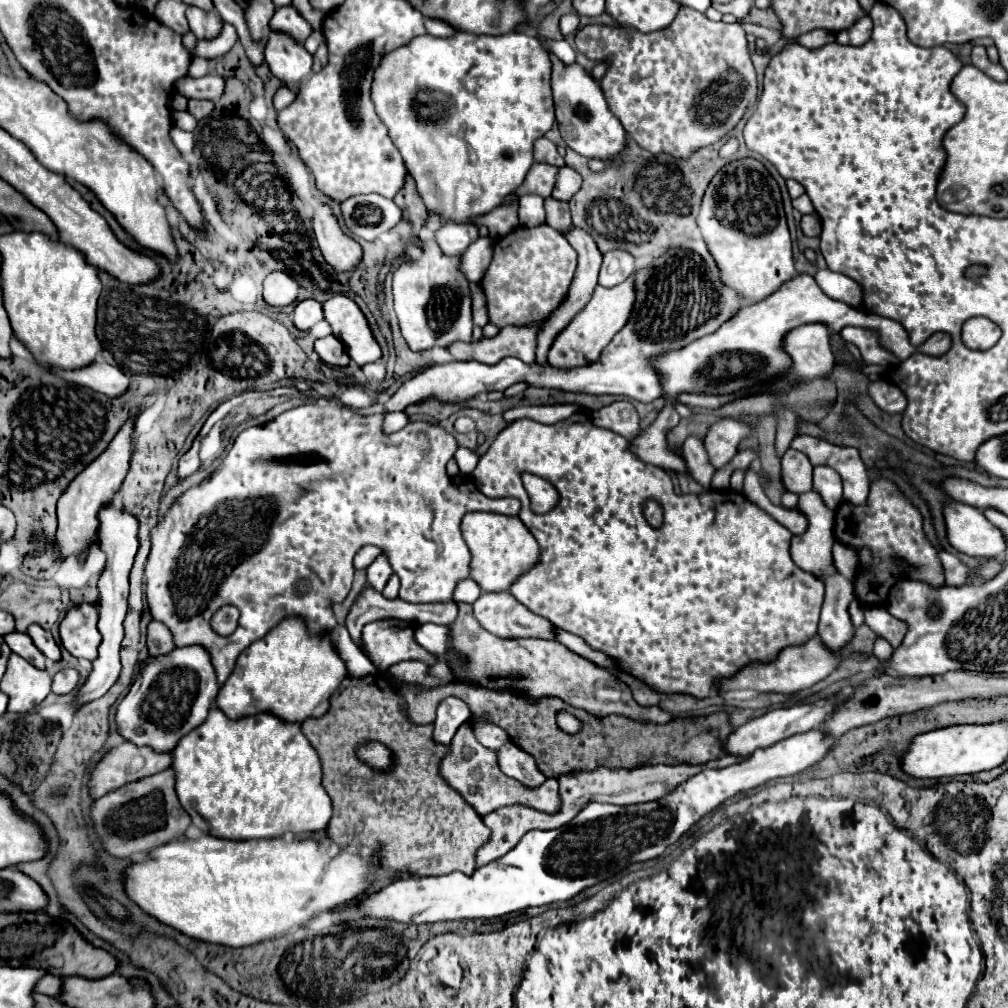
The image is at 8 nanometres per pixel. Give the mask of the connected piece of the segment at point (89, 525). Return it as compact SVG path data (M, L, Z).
M130 418L120 432L114 436L112 444L92 462L88 464L74 480L72 484L66 486L62 496L58 498L56 512L58 512L58 546L62 552L62 558L70 554L80 554L86 552L92 544L96 544L96 516L98 508L104 504L110 504L112 494L120 488L122 480L126 478L130 458L132 458L132 436L134 436L134 418Z

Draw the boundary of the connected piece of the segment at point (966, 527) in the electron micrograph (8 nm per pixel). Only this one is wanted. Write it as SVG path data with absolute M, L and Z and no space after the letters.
M952 502L944 510L950 544L968 556L1002 558L1006 552L1006 538L1000 528L986 520L986 516L962 502Z

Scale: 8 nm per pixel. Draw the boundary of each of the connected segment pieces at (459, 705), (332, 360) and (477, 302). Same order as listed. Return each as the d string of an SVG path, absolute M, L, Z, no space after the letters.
M448 698L438 708L438 718L434 722L434 740L448 746L456 730L468 720L468 706L462 700Z
M326 336L314 342L314 350L316 354L330 366L348 366L350 358L344 352L344 344L340 344L340 340L336 340L334 336Z
M470 284L470 296L472 296L472 320L476 326L486 326L488 314L484 312L484 294L480 292L480 284Z

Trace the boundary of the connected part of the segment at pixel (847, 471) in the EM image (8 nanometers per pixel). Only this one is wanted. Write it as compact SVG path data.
M836 448L838 474L842 478L843 498L852 504L864 504L868 498L870 480L868 471L856 448Z

